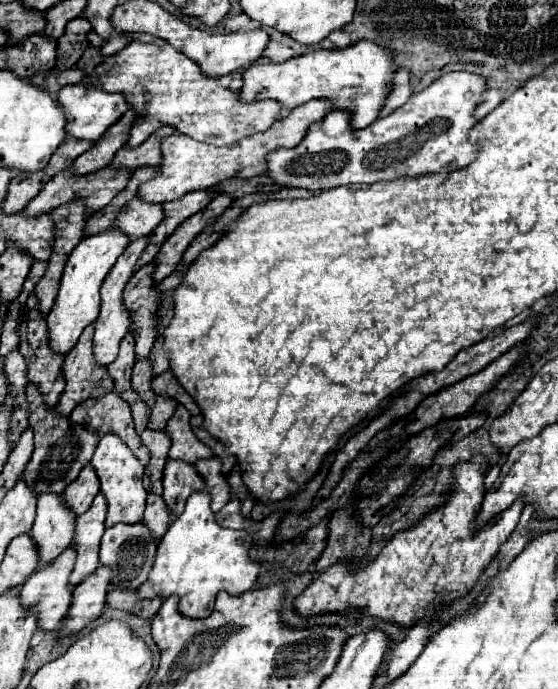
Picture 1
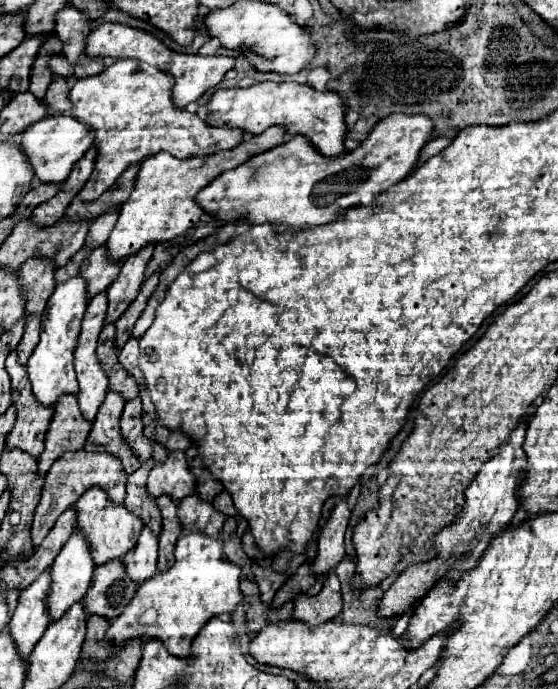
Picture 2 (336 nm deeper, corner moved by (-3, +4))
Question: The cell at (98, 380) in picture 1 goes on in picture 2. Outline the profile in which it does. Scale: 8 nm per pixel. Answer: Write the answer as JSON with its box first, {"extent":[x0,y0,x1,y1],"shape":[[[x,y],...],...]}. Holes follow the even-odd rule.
{"extent":[38,394,92,474],"shape":[[[64,394],[56,402],[56,412],[46,432],[46,448],[38,458],[40,474],[46,474],[62,452],[84,448],[90,428],[92,422],[82,416],[76,394]]]}

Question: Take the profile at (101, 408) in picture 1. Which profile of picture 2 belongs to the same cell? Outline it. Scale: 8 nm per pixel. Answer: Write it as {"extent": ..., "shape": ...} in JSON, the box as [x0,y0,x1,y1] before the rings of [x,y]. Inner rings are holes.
{"extent":[32,450,128,546],"shape":[[[76,450],[76,452],[64,452],[50,468],[46,474],[46,484],[42,492],[42,500],[34,512],[34,522],[32,522],[32,540],[34,546],[38,546],[48,530],[54,526],[56,518],[70,508],[90,486],[100,486],[108,492],[112,502],[120,504],[126,496],[126,478],[128,474],[124,468],[120,468],[120,460],[108,452],[86,452],[86,450]]]}

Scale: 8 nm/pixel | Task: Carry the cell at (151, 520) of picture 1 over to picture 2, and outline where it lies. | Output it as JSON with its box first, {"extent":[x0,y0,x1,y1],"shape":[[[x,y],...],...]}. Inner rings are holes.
{"extent":[122,528,158,582],"shape":[[[144,528],[136,546],[122,558],[126,572],[134,582],[144,582],[158,572],[158,536],[152,536],[150,528]]]}

